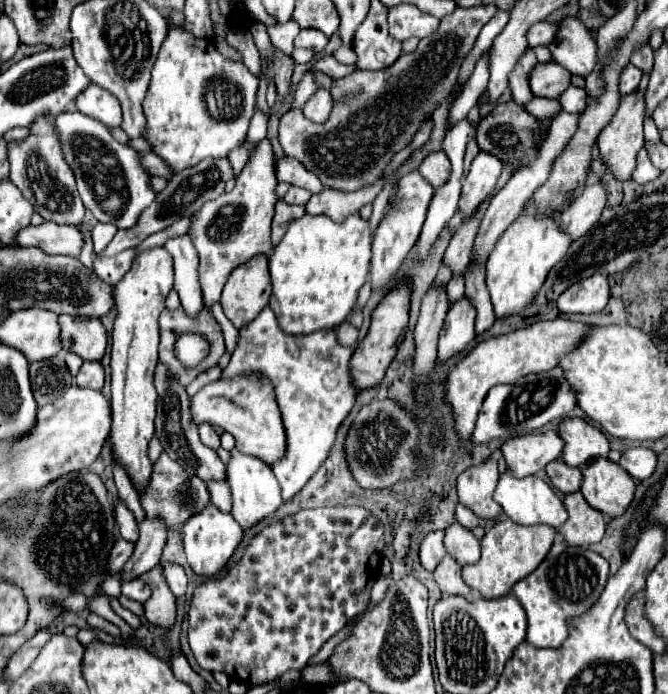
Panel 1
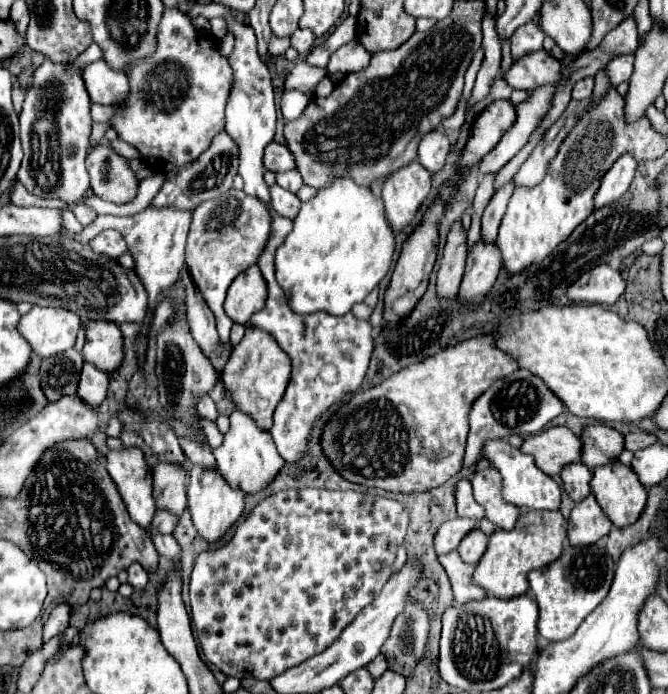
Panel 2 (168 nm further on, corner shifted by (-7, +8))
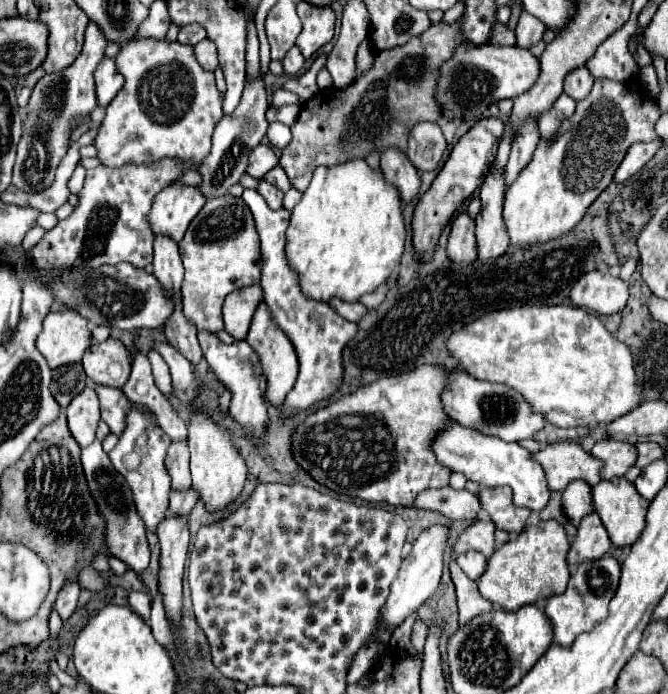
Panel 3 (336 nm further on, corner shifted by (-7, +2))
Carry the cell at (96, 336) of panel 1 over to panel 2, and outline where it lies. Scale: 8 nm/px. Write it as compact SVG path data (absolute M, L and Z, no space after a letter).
M83 322L85 326L85 360L105 372L115 370L123 360L123 336L113 322Z

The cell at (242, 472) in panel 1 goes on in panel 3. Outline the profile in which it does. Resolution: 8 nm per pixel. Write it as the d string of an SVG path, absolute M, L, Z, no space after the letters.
M199 332L199 344L203 348L205 360L209 362L213 372L219 376L219 382L223 386L227 386L231 390L231 394L233 394L231 406L229 406L231 416L241 426L247 428L247 436L253 436L255 440L261 440L261 436L265 434L265 424L269 420L267 420L267 400L263 398L267 380L265 380L265 374L261 370L257 352L245 340L227 346L221 340L217 340L211 332Z

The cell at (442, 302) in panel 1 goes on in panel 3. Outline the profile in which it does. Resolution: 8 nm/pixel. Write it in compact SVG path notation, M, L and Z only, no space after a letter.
M461 212L453 220L449 242L447 242L447 254L453 262L475 262L477 260L475 220L467 212Z

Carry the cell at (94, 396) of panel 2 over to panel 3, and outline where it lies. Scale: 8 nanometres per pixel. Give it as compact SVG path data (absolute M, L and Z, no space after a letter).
M85 388L71 404L67 406L69 432L81 448L87 448L95 440L95 430L99 422L99 400L93 388Z

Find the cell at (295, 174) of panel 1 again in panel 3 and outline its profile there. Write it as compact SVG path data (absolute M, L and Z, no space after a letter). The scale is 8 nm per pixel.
M259 144L257 148L253 148L253 152L249 154L249 166L247 166L247 174L253 178L263 178L265 172L269 172L269 168L275 168L279 164L277 156L273 154L273 150L265 144Z

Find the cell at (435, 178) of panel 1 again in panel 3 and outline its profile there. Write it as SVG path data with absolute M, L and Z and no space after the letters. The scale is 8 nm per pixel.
M417 122L407 136L407 158L411 164L425 172L435 170L443 158L447 144L439 124L435 122Z

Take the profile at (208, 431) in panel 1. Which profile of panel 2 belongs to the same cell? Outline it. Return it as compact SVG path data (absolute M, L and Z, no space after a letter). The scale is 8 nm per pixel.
M209 396L199 398L197 410L199 410L199 414L201 414L205 420L211 420L211 422L215 422L217 416L219 416L219 412L217 412L217 408L215 408L215 402L213 402Z

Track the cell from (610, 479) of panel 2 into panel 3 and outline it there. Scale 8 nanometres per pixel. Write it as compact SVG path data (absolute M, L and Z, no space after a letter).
M627 478L599 482L593 488L593 504L595 504L595 512L599 514L603 526L609 532L609 538L611 538L613 546L625 548L625 546L631 546L635 540L639 540L639 536L645 528L645 514L647 514L649 502L639 496L635 486Z

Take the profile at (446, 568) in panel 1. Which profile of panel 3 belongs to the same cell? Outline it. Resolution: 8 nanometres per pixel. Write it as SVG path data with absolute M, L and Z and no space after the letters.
M453 560L449 564L451 568L451 578L455 582L457 588L457 602L459 602L459 624L467 624L473 616L479 616L483 612L491 612L493 604L489 600L485 600L479 590L477 590L477 582L471 580Z

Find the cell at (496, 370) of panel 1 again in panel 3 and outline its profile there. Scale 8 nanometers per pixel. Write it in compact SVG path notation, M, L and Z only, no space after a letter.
M429 364L361 386L309 414L295 428L293 458L315 482L337 494L375 504L411 506L421 490L449 484L451 472L439 466L431 452L435 432L449 420L441 404L443 386L445 370Z

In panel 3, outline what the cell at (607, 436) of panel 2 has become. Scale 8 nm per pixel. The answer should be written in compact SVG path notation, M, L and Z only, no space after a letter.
M601 440L591 450L593 456L605 462L605 468L601 470L603 480L613 480L625 476L625 472L635 466L637 460L637 448L629 442L617 442L617 440Z

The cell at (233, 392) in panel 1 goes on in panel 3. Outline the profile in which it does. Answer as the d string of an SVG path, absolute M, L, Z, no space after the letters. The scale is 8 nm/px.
M261 300L261 304L257 306L257 312L253 316L251 328L249 328L249 336L247 342L255 348L255 352L259 354L259 360L263 364L263 372L267 376L267 392L265 392L265 400L273 406L279 406L285 396L289 394L289 390L293 388L297 374L299 374L299 362L297 362L297 352L291 344L291 340L287 338L287 334L273 322L265 300Z

